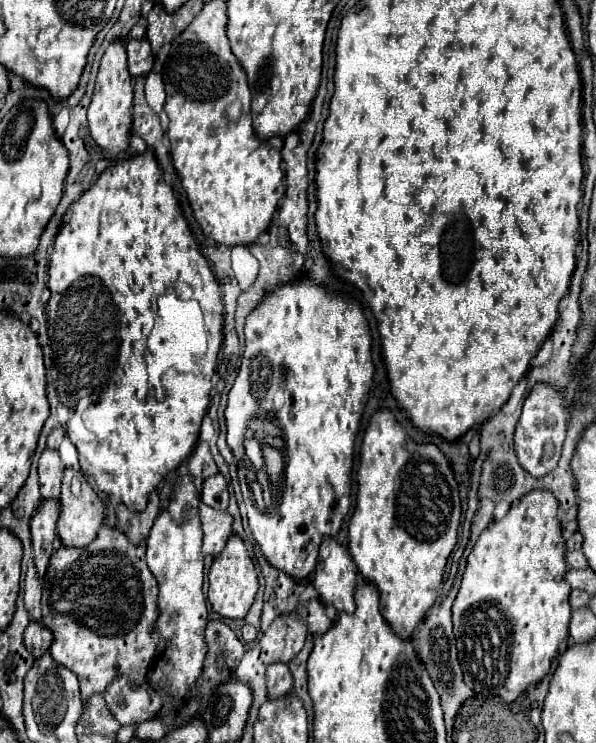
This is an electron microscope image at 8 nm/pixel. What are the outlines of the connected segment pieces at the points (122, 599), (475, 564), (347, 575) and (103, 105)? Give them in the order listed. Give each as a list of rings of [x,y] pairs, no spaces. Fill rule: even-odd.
[[[101,526],[99,532],[97,532],[97,538],[83,546],[83,548],[67,548],[67,546],[61,546],[59,550],[53,552],[51,560],[49,560],[49,568],[47,568],[47,574],[43,576],[43,624],[53,632],[53,644],[49,648],[51,656],[55,658],[57,664],[63,664],[67,666],[69,670],[73,670],[79,678],[79,688],[81,688],[81,698],[83,702],[87,702],[89,696],[93,696],[95,692],[105,692],[105,686],[113,680],[113,676],[119,676],[119,674],[127,674],[131,680],[143,680],[143,676],[147,674],[147,668],[151,666],[151,660],[155,656],[155,646],[157,646],[157,636],[153,634],[153,624],[155,624],[155,618],[157,618],[157,580],[155,576],[151,574],[151,570],[147,568],[147,562],[145,562],[145,544],[141,546],[133,546],[127,536],[117,530],[117,528],[111,528],[111,526]]]
[[[529,492],[511,506],[503,520],[493,522],[481,532],[467,558],[461,588],[453,602],[453,630],[457,636],[459,662],[463,666],[465,682],[475,694],[481,694],[483,698],[499,696],[505,702],[513,702],[529,686],[539,684],[547,676],[551,662],[557,656],[559,644],[569,636],[571,586],[563,578],[567,570],[563,558],[565,540],[557,520],[557,510],[559,502],[555,496],[551,496],[551,492]]]
[[[325,538],[319,548],[313,586],[325,604],[335,606],[339,612],[355,612],[353,594],[357,586],[357,566],[349,550],[335,538]]]
[[[115,40],[109,44],[107,52],[101,58],[97,84],[93,102],[89,106],[87,118],[89,118],[89,134],[103,152],[105,160],[117,160],[121,152],[129,146],[129,134],[131,134],[131,104],[133,104],[133,86],[131,86],[131,74],[127,70],[127,56],[125,56],[125,40]]]

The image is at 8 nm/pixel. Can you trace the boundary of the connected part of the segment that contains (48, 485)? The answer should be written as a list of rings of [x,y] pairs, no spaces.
[[[45,448],[39,458],[39,484],[43,498],[59,498],[65,464],[57,450]]]

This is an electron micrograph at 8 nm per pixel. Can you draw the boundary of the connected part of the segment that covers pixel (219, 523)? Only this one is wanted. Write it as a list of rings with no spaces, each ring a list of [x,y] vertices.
[[[201,504],[201,526],[203,526],[203,554],[211,554],[217,556],[227,538],[233,534],[231,528],[231,516],[227,512],[219,512],[219,510],[211,510],[211,506]]]

